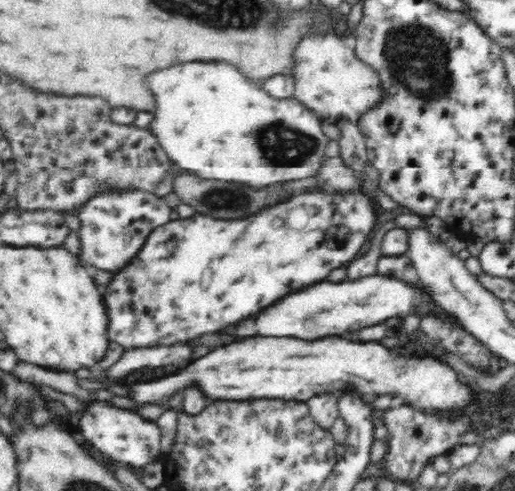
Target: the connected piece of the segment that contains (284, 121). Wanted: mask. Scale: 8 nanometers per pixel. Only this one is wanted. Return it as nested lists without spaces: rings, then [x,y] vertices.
[[[181,62],[157,72],[151,72],[147,78],[154,108],[153,117],[146,130],[153,135],[155,142],[165,152],[171,163],[187,174],[207,178],[207,180],[225,180],[225,182],[243,182],[261,188],[261,184],[275,184],[287,180],[299,180],[317,176],[320,159],[325,156],[325,147],[329,139],[319,127],[320,117],[299,104],[292,96],[275,100],[265,89],[257,88],[249,78],[239,72],[235,66],[221,62]]]

